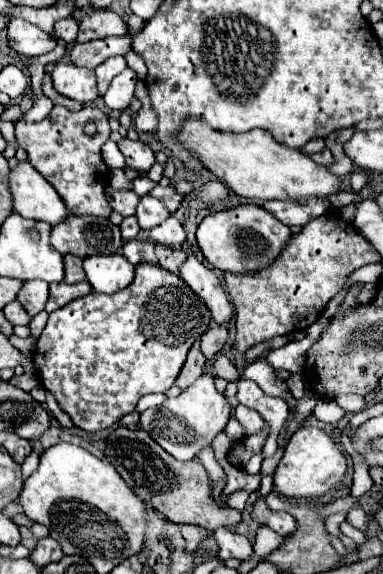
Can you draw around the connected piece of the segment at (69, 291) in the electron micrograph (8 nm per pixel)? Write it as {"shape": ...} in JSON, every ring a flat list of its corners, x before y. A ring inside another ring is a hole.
{"shape":[[82,280,78,284,66,284,66,282,50,284,50,298,46,304,46,312,54,312,76,298,88,296,90,292,92,292,92,286,88,284,88,280]]}

